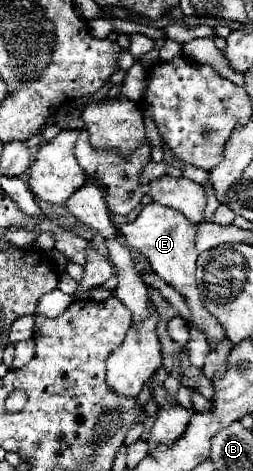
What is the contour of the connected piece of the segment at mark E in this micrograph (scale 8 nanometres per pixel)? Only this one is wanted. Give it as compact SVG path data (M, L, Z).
M148 203L140 215L134 219L134 223L124 223L120 225L120 233L126 239L128 247L134 247L138 253L142 253L154 273L164 279L164 283L168 283L170 287L174 287L176 291L180 291L180 295L184 295L184 301L188 303L188 309L192 311L192 325L200 327L200 331L204 331L208 335L208 345L210 349L218 347L224 341L224 329L220 329L220 323L208 315L198 287L196 287L196 259L198 259L198 251L196 251L196 223L184 219L184 215L180 215L180 211L164 207L160 203Z

